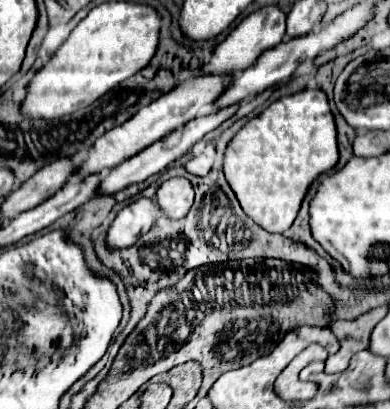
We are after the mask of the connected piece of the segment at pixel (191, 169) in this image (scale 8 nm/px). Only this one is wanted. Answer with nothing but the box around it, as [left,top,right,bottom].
[185,144,215,176]

